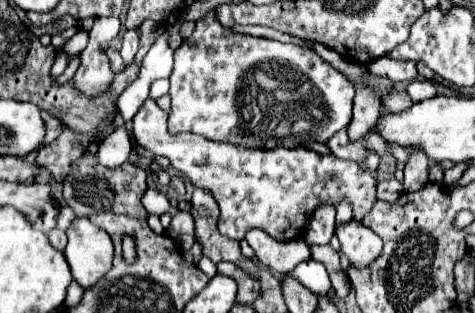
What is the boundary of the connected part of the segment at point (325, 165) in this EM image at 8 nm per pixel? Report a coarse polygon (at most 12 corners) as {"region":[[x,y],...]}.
{"region":[[150,97],[139,147],[167,157],[221,209],[237,241],[305,235],[319,205],[377,201],[355,161],[303,147],[171,137]]}

